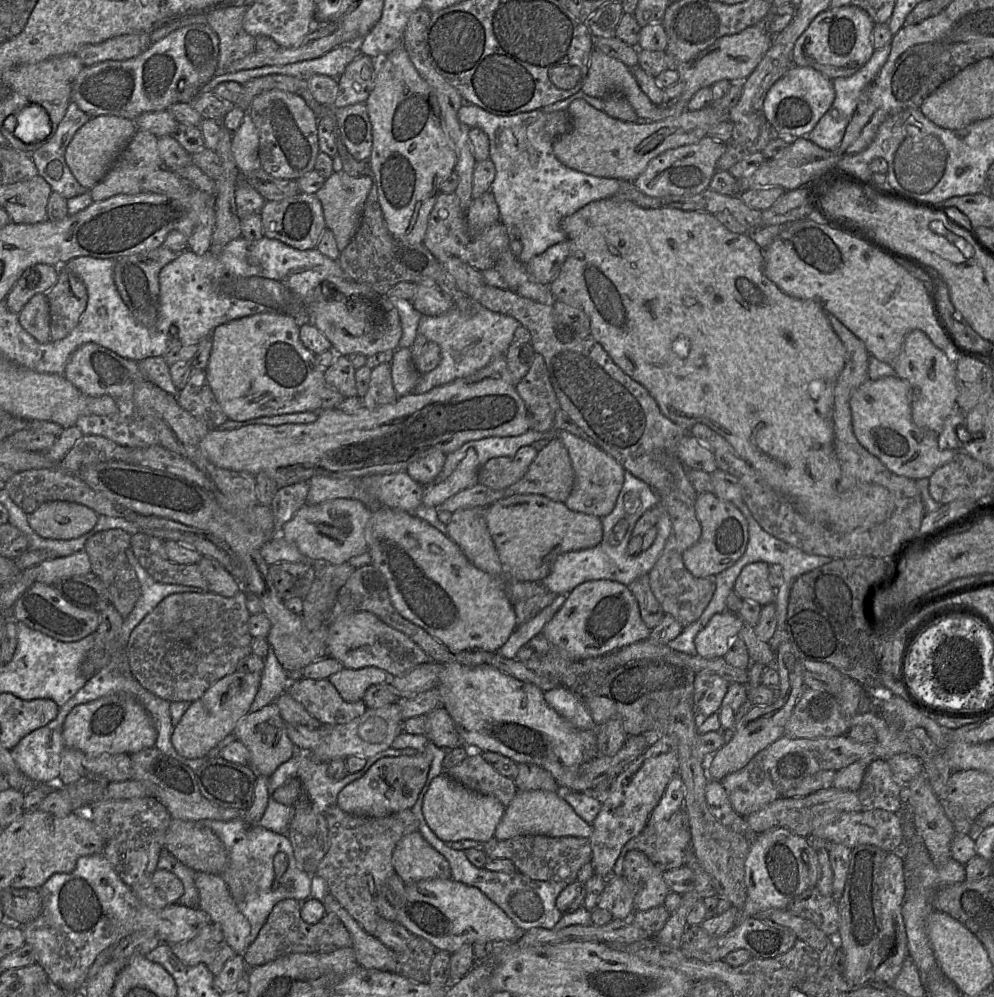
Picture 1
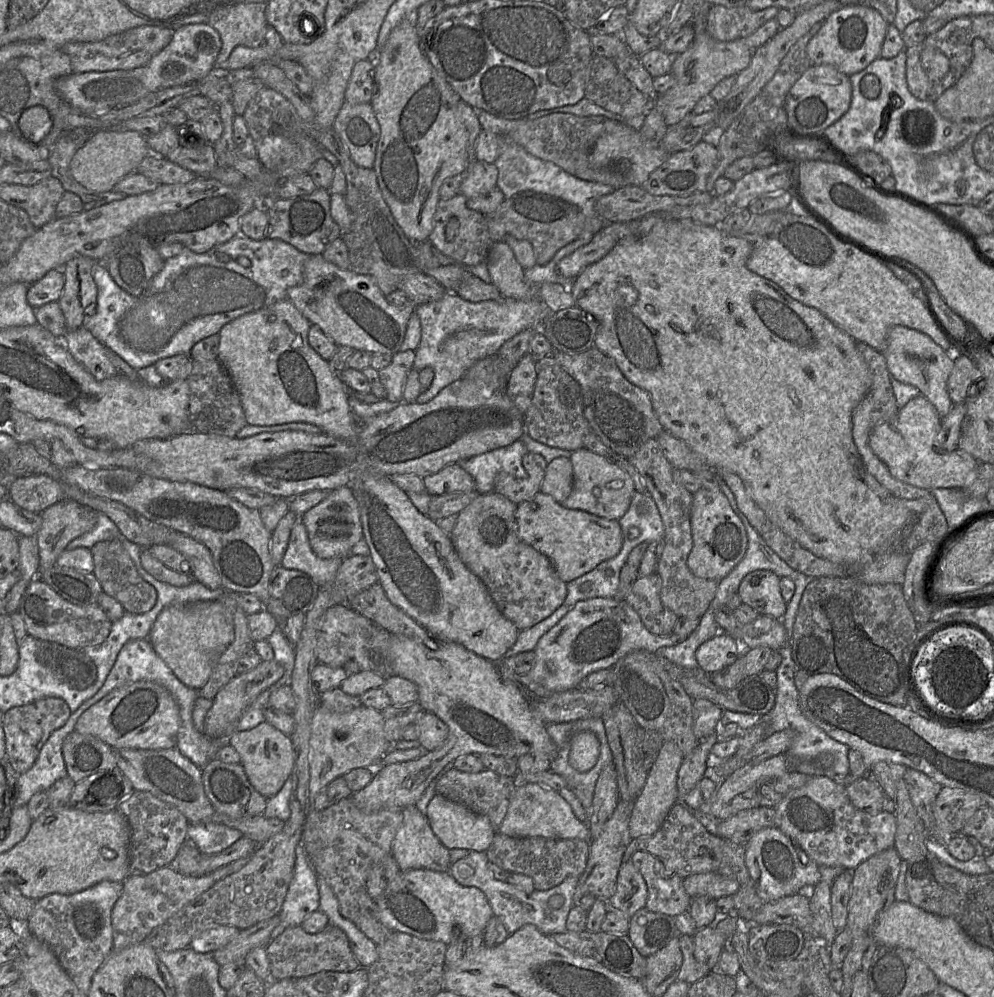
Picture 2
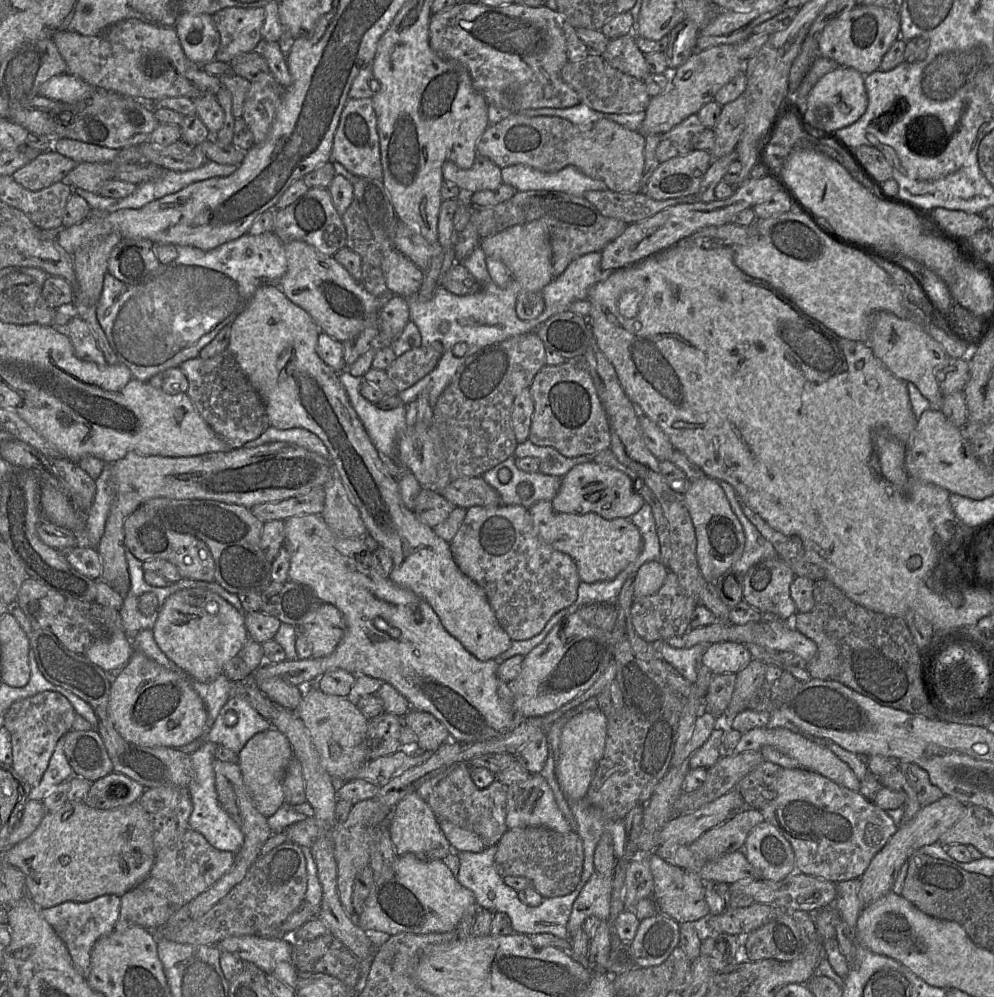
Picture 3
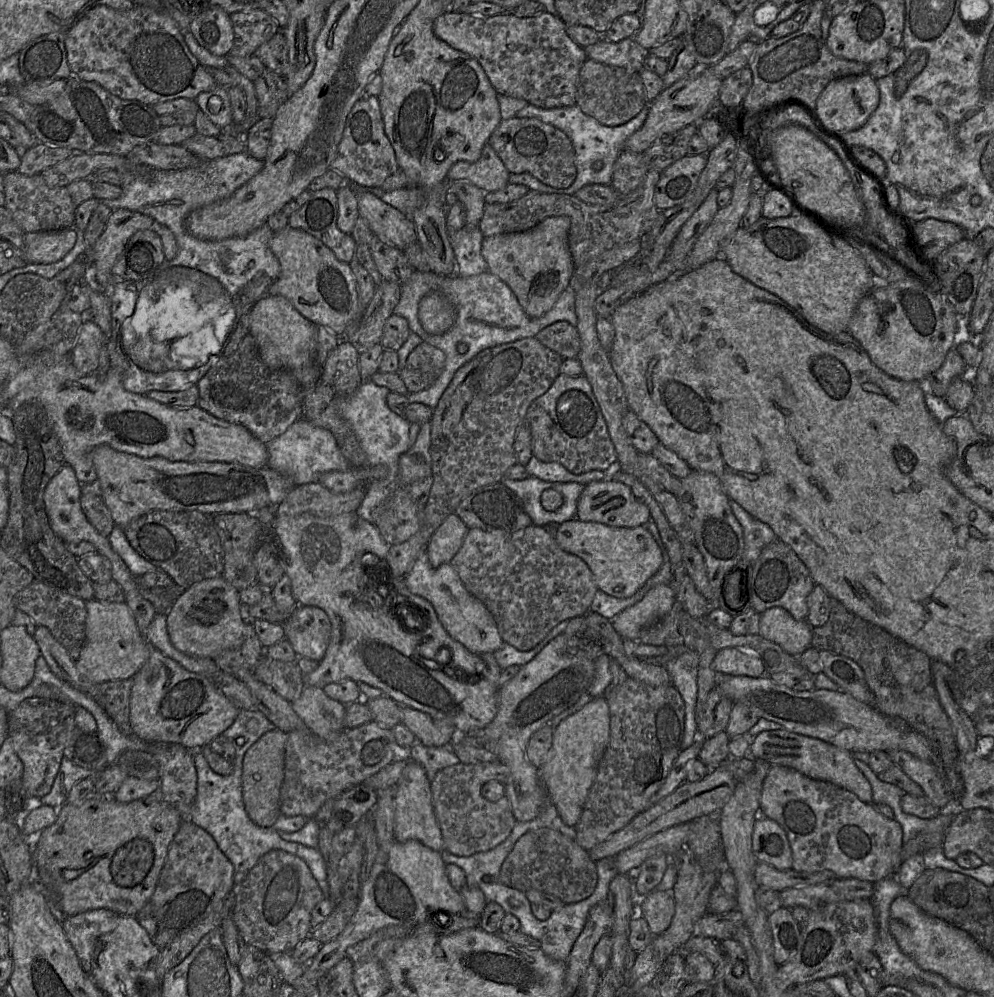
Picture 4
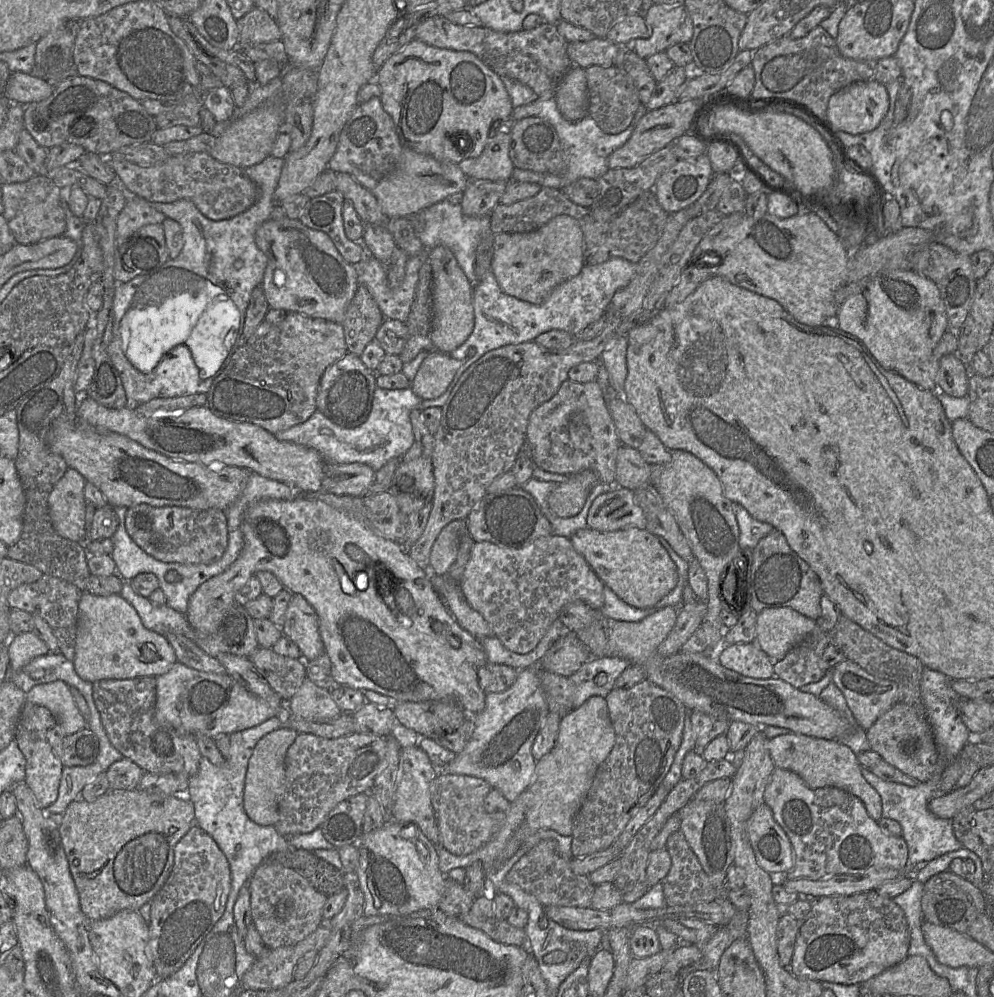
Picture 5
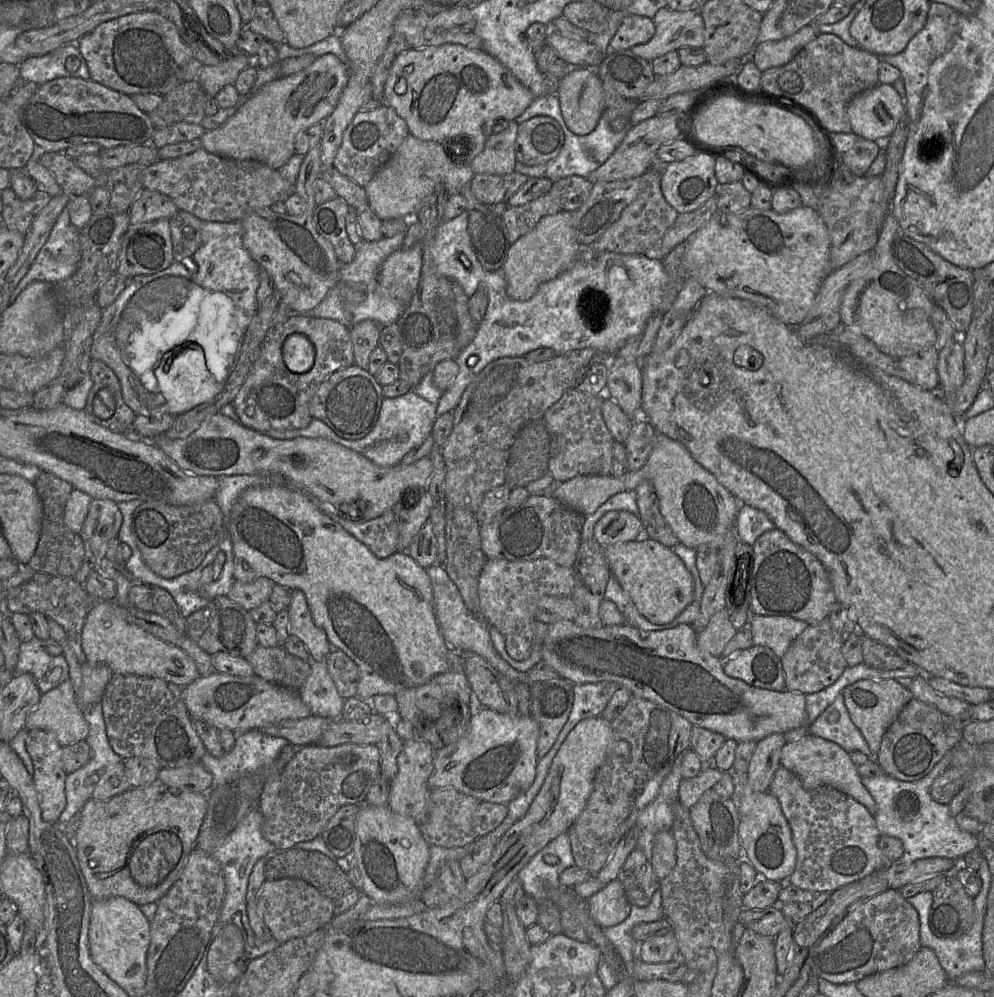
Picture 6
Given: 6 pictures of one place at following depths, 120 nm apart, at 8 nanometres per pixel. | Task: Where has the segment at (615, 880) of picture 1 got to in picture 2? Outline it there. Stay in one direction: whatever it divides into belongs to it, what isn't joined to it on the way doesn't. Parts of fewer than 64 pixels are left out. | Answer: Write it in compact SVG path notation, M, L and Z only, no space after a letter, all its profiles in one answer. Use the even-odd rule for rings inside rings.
M631 860L623 863L617 877L614 895L607 901L610 909L619 910L631 918L643 909L648 898L644 877Z

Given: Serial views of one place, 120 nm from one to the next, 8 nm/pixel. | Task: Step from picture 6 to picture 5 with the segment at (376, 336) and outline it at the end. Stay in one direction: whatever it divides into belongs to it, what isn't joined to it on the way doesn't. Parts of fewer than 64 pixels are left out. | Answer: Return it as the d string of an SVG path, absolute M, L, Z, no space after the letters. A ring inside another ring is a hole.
M359 284L342 322L348 352L360 357L384 319L371 293Z

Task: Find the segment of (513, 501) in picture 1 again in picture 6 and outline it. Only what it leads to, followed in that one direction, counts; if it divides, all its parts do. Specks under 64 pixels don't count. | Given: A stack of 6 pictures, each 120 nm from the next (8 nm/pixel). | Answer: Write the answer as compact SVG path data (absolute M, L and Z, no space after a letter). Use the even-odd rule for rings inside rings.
M644 536L639 539L634 540L634 541L612 544L612 545L605 547L604 549L605 549L605 555L606 555L608 564L609 564L611 574L614 574L616 576L621 587L630 596L631 600L633 601L633 603L636 606L639 613L641 615L643 615L646 619L648 619L650 622L652 622L656 625L669 624L672 621L674 621L689 604L692 603L692 601L694 599L693 577L692 577L691 573L687 570L683 561L669 547L667 547L651 538Z

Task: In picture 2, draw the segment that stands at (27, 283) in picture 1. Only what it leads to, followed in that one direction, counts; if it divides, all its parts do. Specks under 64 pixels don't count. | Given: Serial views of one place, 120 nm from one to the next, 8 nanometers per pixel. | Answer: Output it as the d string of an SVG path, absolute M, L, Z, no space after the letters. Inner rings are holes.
M52 269L40 280L29 285L27 302L38 308L49 302L58 302L64 288L65 278L62 269Z

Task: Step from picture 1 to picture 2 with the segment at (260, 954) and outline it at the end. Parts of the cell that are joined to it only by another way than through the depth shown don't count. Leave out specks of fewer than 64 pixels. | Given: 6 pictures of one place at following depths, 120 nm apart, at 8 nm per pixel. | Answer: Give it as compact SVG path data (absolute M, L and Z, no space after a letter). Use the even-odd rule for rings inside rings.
M332 924L315 934L305 932L302 926L287 927L268 943L265 950L274 980L296 979L322 971L352 972L361 967L346 934Z

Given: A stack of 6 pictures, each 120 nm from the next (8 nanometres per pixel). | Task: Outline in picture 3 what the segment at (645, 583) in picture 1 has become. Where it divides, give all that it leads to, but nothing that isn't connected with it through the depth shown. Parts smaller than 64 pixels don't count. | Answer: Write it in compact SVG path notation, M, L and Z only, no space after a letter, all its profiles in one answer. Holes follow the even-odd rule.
M668 571L660 590L651 596L634 597L631 606L631 620L638 636L648 643L666 643L672 637L685 634L690 627L691 616L697 602L685 595L678 585L677 576Z

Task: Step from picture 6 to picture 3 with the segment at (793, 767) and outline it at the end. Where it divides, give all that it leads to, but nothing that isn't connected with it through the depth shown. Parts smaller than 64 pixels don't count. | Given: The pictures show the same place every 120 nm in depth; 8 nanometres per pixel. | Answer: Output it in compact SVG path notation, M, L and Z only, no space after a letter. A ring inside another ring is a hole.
M755 728L741 735L735 748L730 753L724 754L740 754L747 751L761 752L764 747L772 747L783 754L795 759L801 768L815 772L828 778L829 780L844 786L851 791L859 792L861 780L857 778L855 773L838 756L836 756L828 748L817 744L802 733L794 733L786 728Z

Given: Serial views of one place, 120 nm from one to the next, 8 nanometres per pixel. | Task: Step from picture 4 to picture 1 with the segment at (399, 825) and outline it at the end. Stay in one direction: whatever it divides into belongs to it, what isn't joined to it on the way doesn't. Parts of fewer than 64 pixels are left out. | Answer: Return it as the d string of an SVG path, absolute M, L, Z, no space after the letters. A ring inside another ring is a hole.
M419 831L404 836L397 843L392 863L394 872L406 885L426 879L451 877L447 859L433 848Z

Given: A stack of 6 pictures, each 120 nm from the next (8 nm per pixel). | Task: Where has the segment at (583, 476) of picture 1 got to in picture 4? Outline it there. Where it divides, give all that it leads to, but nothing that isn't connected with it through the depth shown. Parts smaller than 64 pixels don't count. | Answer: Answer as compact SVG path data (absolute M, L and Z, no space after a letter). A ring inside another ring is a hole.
M614 480L595 481L585 485L577 502L575 517L583 522L627 528L645 526L651 519L649 508L634 496L630 487Z

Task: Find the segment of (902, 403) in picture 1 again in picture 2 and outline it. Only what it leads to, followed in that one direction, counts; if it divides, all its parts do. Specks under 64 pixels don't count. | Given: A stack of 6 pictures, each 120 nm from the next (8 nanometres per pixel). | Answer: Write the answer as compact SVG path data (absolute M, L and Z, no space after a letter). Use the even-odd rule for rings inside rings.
M919 395L899 409L893 421L876 426L870 434L869 445L890 473L902 482L929 491L964 489L975 481L978 461L959 448L947 451L940 446L941 423L934 405L924 395Z

